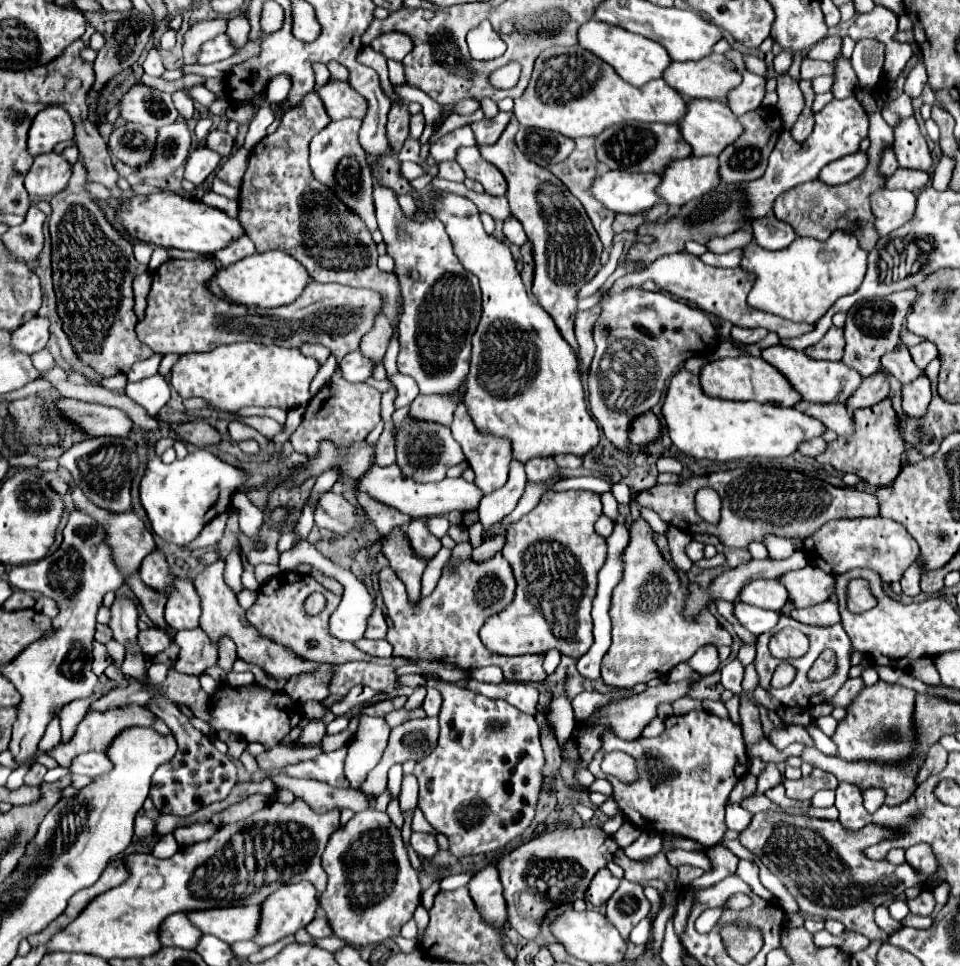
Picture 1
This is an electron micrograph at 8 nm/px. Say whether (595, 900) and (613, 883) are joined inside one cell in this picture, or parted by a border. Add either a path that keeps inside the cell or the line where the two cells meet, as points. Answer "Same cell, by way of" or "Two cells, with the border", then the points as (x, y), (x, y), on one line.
Same cell, by way of (603, 892)

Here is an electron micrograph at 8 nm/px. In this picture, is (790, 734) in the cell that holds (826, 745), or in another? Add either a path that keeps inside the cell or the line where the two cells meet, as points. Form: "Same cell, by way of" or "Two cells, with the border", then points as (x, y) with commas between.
Two cells, with the border (807, 727), (808, 732), (814, 741), (815, 748)

